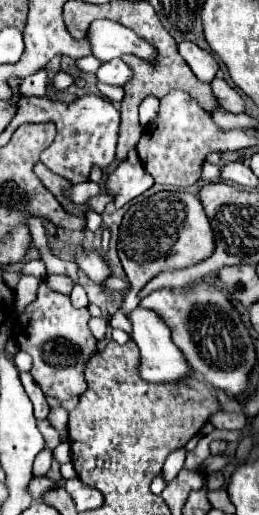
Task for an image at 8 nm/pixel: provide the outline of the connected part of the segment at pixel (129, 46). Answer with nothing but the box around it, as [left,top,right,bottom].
[88,19,156,63]

